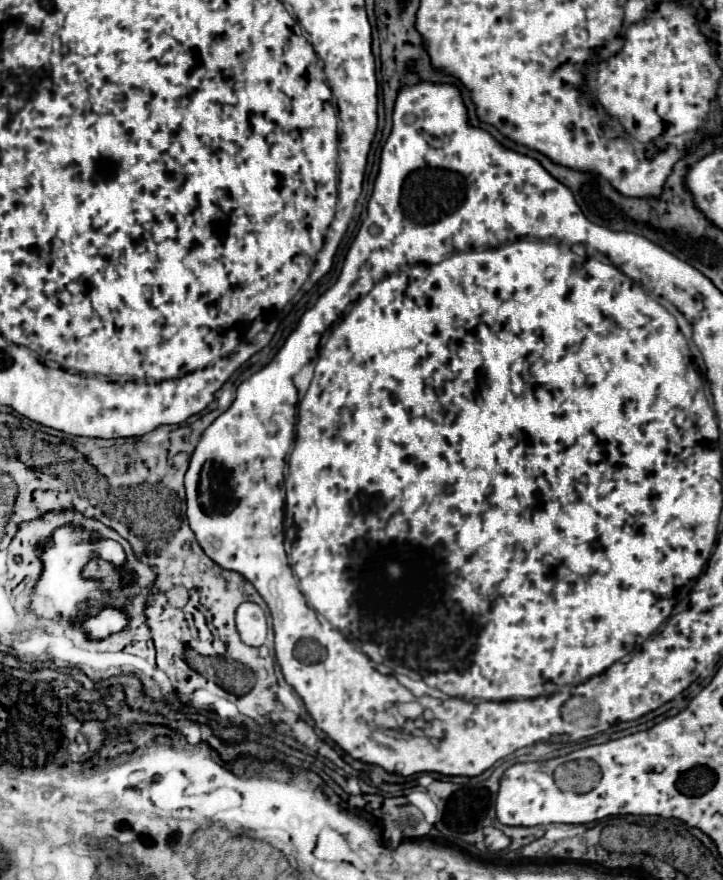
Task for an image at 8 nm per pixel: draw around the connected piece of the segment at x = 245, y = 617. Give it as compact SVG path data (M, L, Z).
M243 602L237 608L237 630L241 640L247 646L263 646L267 638L267 618L265 612L253 604L253 602Z

